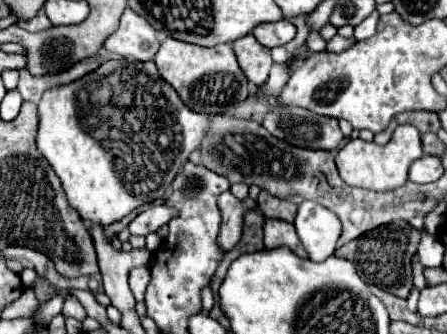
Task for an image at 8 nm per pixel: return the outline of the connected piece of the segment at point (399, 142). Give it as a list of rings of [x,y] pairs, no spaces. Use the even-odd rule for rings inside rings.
[[[398,125],[386,145],[378,145],[374,141],[362,141],[362,139],[350,139],[336,155],[336,167],[340,171],[340,177],[352,185],[352,187],[362,187],[370,191],[394,191],[402,187],[408,181],[408,169],[410,165],[420,159],[422,153],[422,143],[420,143],[420,133],[416,131],[414,125]]]

